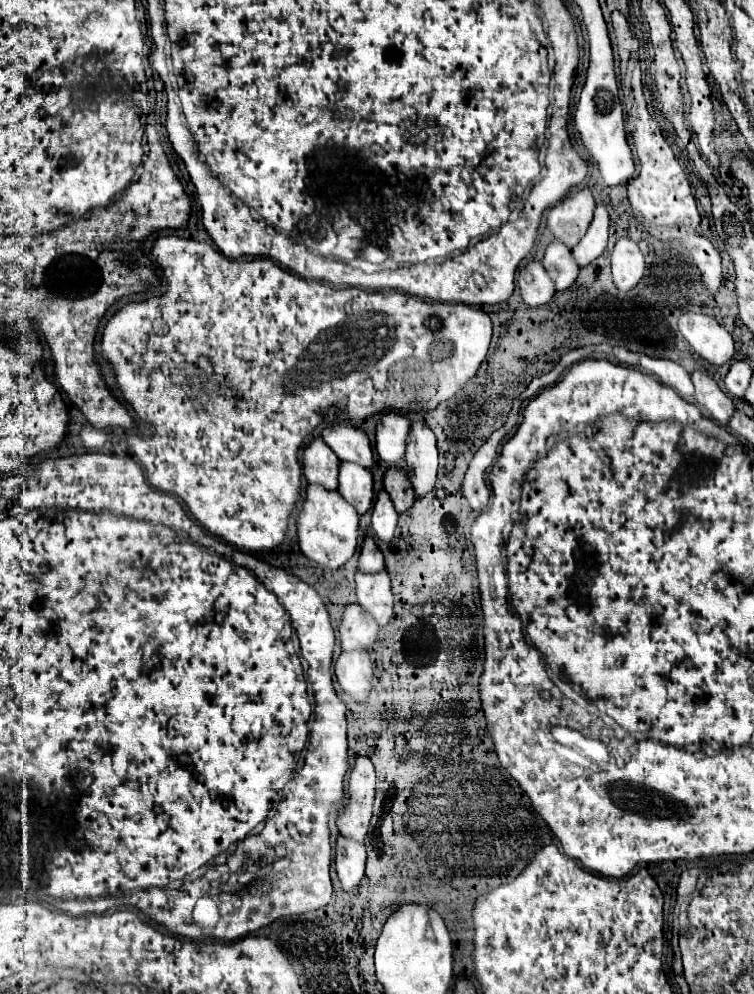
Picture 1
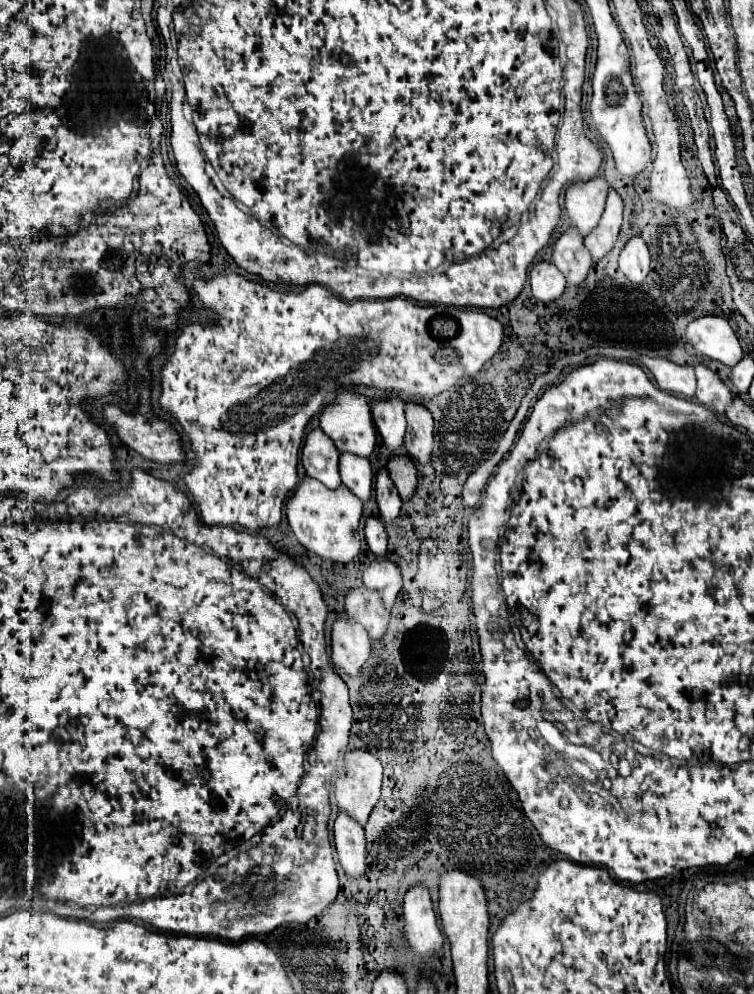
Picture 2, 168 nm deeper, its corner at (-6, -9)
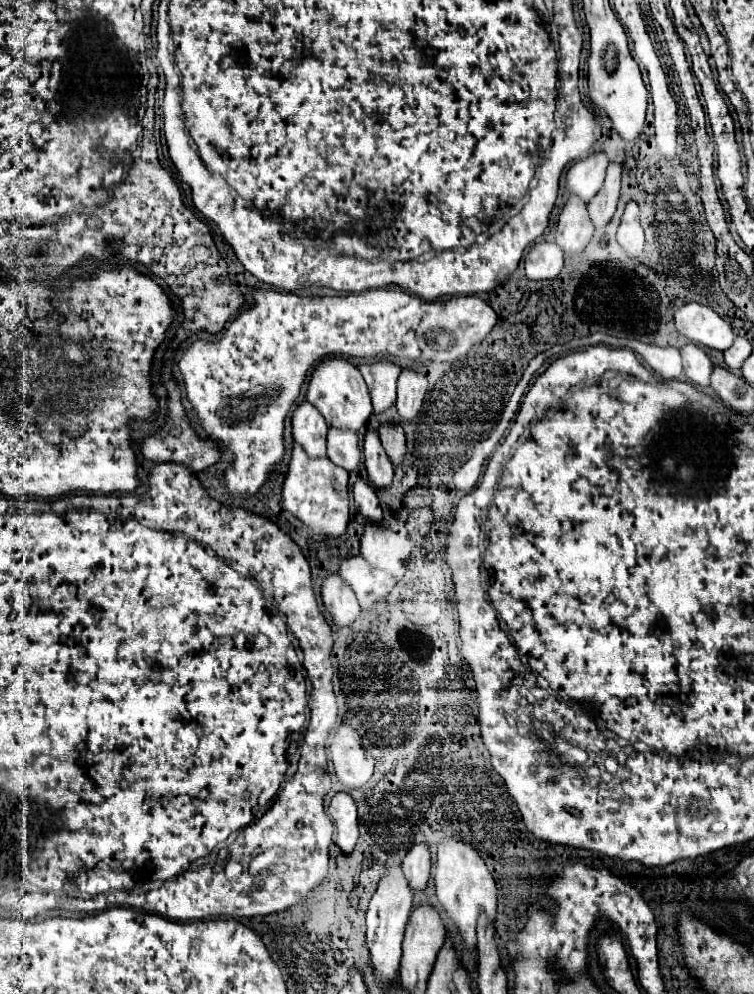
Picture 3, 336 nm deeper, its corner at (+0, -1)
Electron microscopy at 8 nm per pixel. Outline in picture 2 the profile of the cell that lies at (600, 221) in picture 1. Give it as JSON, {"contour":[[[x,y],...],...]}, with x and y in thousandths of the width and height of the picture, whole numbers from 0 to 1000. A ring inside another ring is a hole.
{"contour":[[[810,190],[794,226],[792,226],[789,232],[776,240],[776,248],[781,251],[786,263],[800,261],[800,259],[813,251],[813,246],[818,244],[824,220],[826,220],[826,202],[824,202],[824,198]]]}

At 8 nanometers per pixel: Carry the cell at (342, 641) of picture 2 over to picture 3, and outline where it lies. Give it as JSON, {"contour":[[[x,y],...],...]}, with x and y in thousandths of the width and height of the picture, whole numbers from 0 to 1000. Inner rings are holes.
{"contour":[[[436,576],[426,589],[426,603],[447,631],[460,631],[476,621],[476,607],[466,591],[450,580],[450,576]]]}

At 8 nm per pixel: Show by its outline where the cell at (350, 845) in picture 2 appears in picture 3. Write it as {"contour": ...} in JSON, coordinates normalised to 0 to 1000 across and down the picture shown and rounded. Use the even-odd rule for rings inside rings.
{"contour":[[[450,796],[442,800],[439,808],[436,808],[436,820],[444,828],[447,834],[447,850],[455,858],[466,858],[476,836],[473,836],[473,810],[468,806],[468,802],[458,796]]]}

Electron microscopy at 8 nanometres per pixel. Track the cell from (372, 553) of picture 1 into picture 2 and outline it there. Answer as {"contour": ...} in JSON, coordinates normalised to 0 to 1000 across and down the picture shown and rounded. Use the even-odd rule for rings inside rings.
{"contour":[[[489,520],[484,526],[484,544],[489,548],[489,554],[497,558],[497,562],[513,560],[513,534],[508,526],[503,526],[500,520]]]}

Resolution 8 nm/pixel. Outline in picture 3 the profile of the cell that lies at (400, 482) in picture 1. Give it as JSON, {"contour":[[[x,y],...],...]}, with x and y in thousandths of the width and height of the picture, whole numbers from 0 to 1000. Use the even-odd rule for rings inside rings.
{"contour":[[[505,428],[503,430],[503,440],[505,440],[505,446],[516,458],[516,462],[529,468],[534,464],[534,458],[540,454],[537,450],[537,436],[534,436],[534,430],[532,428]]]}

